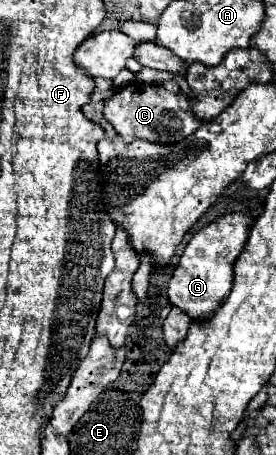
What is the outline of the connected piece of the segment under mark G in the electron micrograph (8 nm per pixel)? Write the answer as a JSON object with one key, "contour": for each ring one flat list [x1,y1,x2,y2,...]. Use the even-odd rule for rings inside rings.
{"contour":[[225,214,217,218,215,222,207,224,201,228,191,242,187,244,171,280,169,280,169,300,173,306,179,310,187,312,193,322,199,322,199,318,207,318,223,298,231,292,231,282,233,282,233,262,241,254,247,234,249,234,249,222,253,220,251,214]]}

